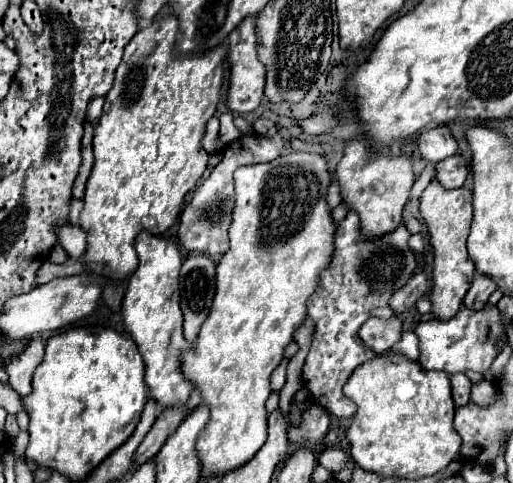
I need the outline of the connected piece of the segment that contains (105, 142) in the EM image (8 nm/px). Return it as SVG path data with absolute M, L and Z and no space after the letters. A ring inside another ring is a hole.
M165 15L153 21L151 27L141 29L131 43L125 47L123 63L117 67L115 83L105 95L103 115L95 127L93 153L95 163L85 185L83 211L79 215L79 227L87 233L87 249L83 263L91 273L103 275L117 283L133 275L135 259L135 237L141 231L161 235L177 221L185 195L195 187L207 169L209 155L201 149L201 137L207 121L213 117L221 81L223 81L223 57L225 47L219 45L203 55L173 55L177 35L177 17Z

